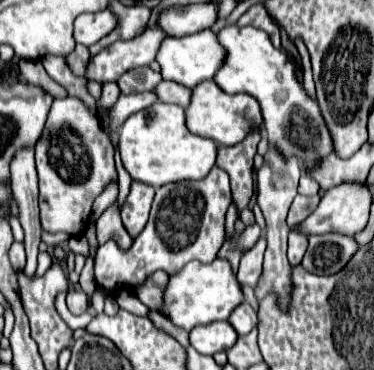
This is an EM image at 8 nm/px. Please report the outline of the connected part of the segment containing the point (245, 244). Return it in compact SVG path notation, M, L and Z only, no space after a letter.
M254 224L254 226L246 226L244 232L242 232L242 236L236 236L236 238L224 242L224 246L220 248L218 256L220 256L220 258L228 258L232 270L236 272L236 270L238 270L238 262L240 262L242 252L244 252L244 250L250 250L250 248L256 244L258 236L260 236L260 228L258 228L258 224Z

